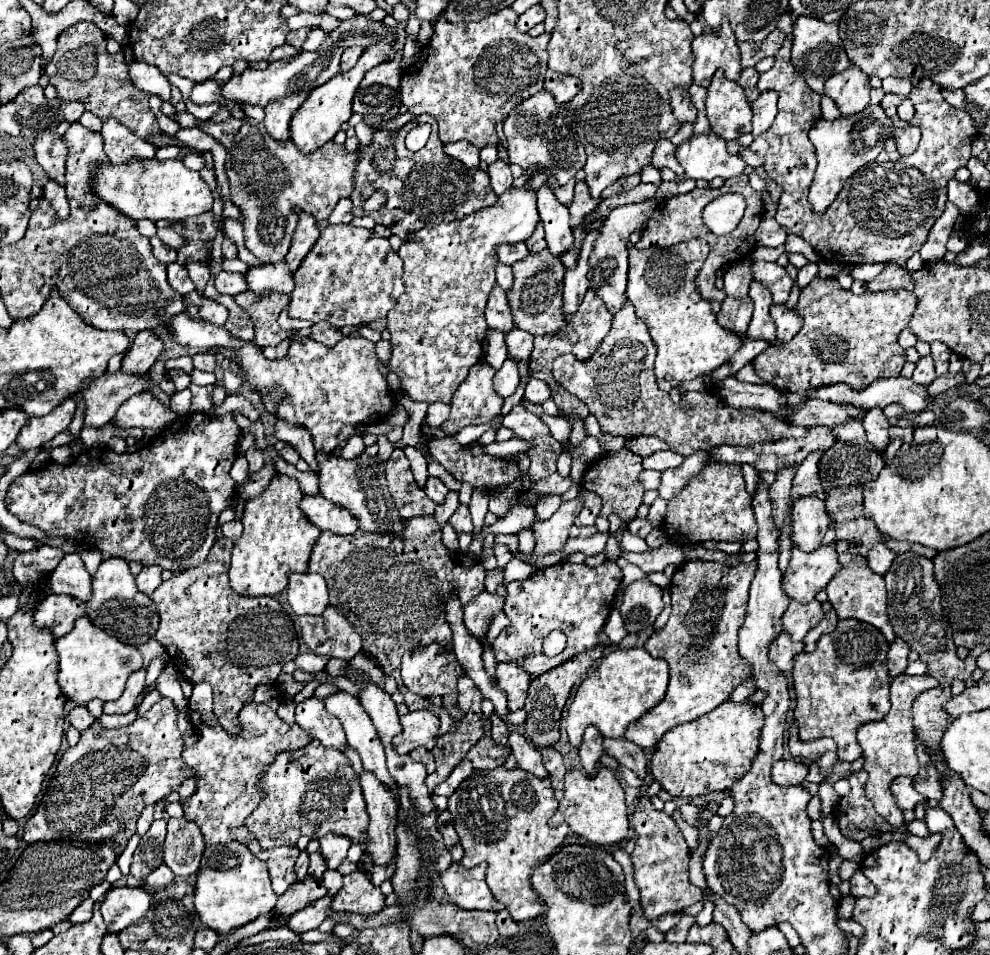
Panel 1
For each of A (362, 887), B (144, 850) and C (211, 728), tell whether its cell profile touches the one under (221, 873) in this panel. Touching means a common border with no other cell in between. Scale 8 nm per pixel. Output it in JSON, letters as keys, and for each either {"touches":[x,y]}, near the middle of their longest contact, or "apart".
{"A":"apart","B":"apart","C":{"touches":[237,841]}}

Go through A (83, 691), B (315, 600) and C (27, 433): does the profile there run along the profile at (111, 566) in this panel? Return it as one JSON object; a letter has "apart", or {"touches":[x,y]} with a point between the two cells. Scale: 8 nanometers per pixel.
{"A":{"touches":[108,633]},"B":"apart","C":"apart"}

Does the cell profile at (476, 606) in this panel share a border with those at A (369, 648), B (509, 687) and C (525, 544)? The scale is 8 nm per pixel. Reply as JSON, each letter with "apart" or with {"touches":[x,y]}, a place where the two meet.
{"A":{"touches":[473,596]},"B":"apart","C":"apart"}

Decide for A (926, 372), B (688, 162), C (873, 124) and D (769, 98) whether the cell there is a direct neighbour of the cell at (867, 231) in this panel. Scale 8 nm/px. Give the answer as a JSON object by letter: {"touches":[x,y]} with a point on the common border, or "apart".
{"A":"apart","B":{"touches":[742,159]},"C":{"touches":[817,165]},"D":{"touches":[776,110]}}

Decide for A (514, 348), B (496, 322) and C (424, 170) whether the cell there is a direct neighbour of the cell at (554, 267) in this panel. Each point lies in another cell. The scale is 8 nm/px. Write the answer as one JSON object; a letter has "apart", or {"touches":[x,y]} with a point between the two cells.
{"A":{"touches":[524,330]},"B":{"touches":[510,309]},"C":"apart"}

